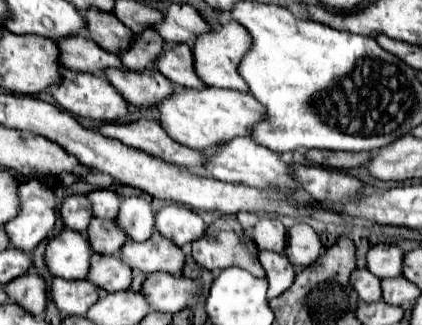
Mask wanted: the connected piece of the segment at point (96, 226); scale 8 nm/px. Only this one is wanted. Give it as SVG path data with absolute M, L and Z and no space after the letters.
M93 217L87 227L87 241L95 253L117 255L125 243L125 235L121 235L121 229L115 221Z

